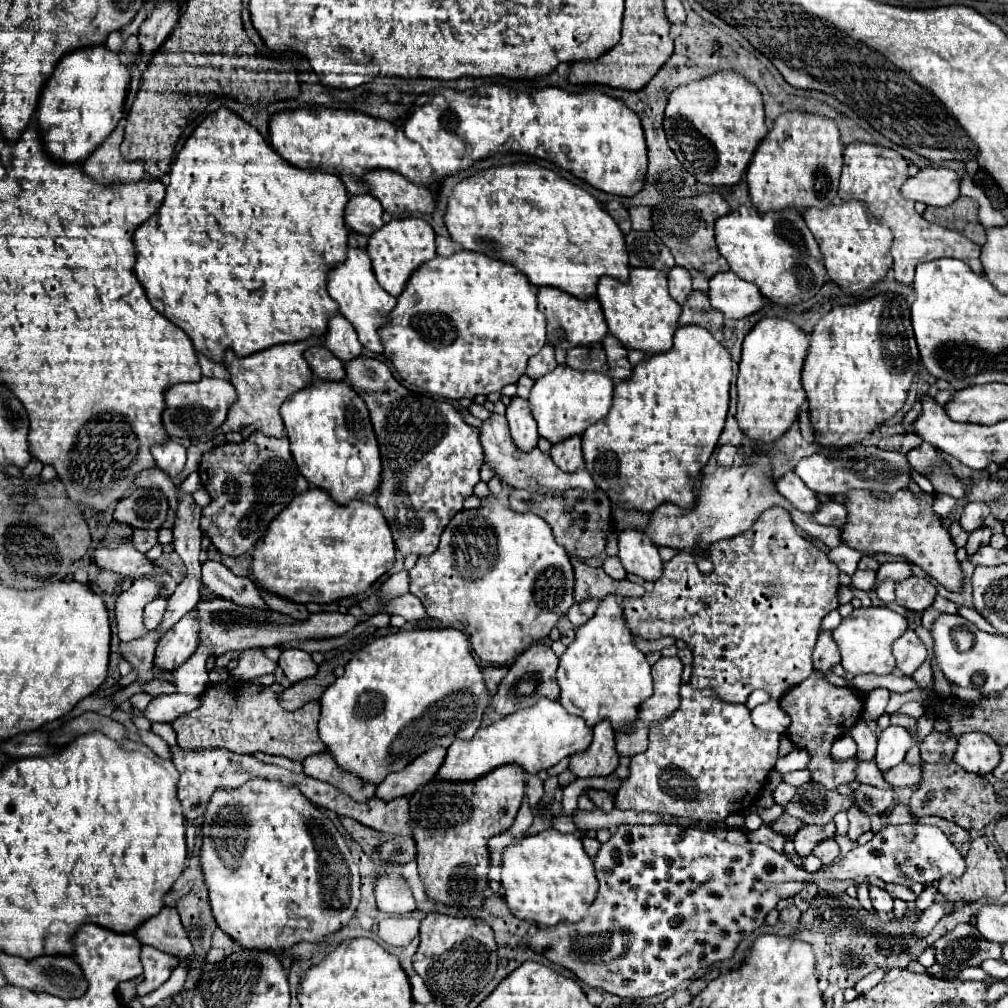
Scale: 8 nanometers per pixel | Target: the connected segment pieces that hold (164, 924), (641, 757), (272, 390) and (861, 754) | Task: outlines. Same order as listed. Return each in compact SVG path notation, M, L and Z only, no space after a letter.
M173 907L161 909L159 915L147 919L133 935L143 943L143 945L153 945L165 953L177 955L179 959L191 957L193 947L189 943L189 937L181 925L179 913Z
M683 683L679 699L679 707L669 717L651 723L647 751L631 757L629 777L621 781L621 787L615 793L615 809L689 817L707 825L721 823L731 813L747 811L757 801L769 769L773 769L779 759L779 735L759 731L751 723L745 705L725 705L725 701L717 701L717 693L709 687L693 689L689 683Z
M311 337L305 341L281 343L281 345L269 347L265 351L259 351L245 359L239 359L231 349L225 351L223 365L227 367L227 371L231 375L229 381L237 391L237 401L229 407L227 421L213 431L214 437L232 431L239 431L243 437L249 437L253 431L261 431L269 437L283 437L285 425L281 421L279 407L289 395L293 395L295 391L303 389L305 385L309 385L313 381L313 373L303 359L303 351L310 346L320 344L322 344L322 340Z
M859 721L851 729L851 737L857 743L857 759L871 761L875 757L875 751L877 751L877 735L863 721Z

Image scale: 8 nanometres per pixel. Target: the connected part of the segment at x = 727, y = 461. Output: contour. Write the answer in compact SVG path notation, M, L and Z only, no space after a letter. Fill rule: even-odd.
M721 445L719 447L719 453L717 453L717 465L723 465L723 467L731 467L735 463L735 455L737 455L737 447L733 445Z

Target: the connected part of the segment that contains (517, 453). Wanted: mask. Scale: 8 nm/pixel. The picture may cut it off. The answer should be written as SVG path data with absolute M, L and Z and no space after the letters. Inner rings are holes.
M491 413L491 417L485 419L485 423L479 429L479 441L485 451L485 463L493 467L495 477L499 477L511 489L525 489L529 493L563 493L567 489L597 491L597 485L585 467L581 467L577 473L565 473L539 447L533 447L529 453L525 453L523 449L517 449L517 445L513 445L513 439L509 437L505 415Z

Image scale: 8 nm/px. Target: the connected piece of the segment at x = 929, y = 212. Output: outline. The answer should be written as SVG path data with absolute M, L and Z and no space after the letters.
M961 195L949 207L927 207L923 217L931 223L941 225L941 227L959 231L965 237L969 237L971 241L983 245L985 243L985 227L979 223L977 211L979 211L977 201Z

